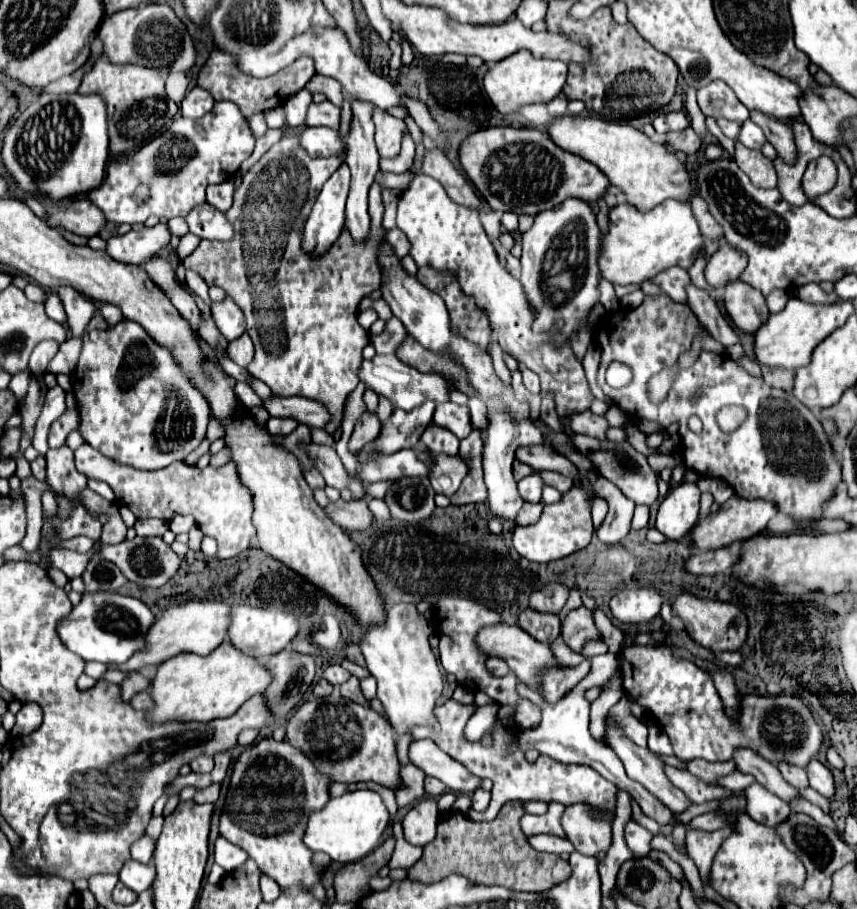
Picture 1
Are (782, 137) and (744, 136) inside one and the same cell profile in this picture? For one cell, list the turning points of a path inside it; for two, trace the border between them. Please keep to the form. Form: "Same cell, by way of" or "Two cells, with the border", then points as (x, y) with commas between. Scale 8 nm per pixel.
Two cells, with the border (749, 119), (751, 119), (753, 123), (756, 123), (763, 130), (764, 136), (766, 137), (766, 141)

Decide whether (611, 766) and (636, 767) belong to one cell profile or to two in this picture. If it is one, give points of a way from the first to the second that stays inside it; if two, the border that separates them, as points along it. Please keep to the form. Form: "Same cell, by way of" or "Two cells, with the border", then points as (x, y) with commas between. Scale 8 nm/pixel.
Two cells, with the border (606, 743), (608, 746), (611, 746), (611, 749), (615, 751), (617, 757), (623, 762), (627, 775), (660, 799)

